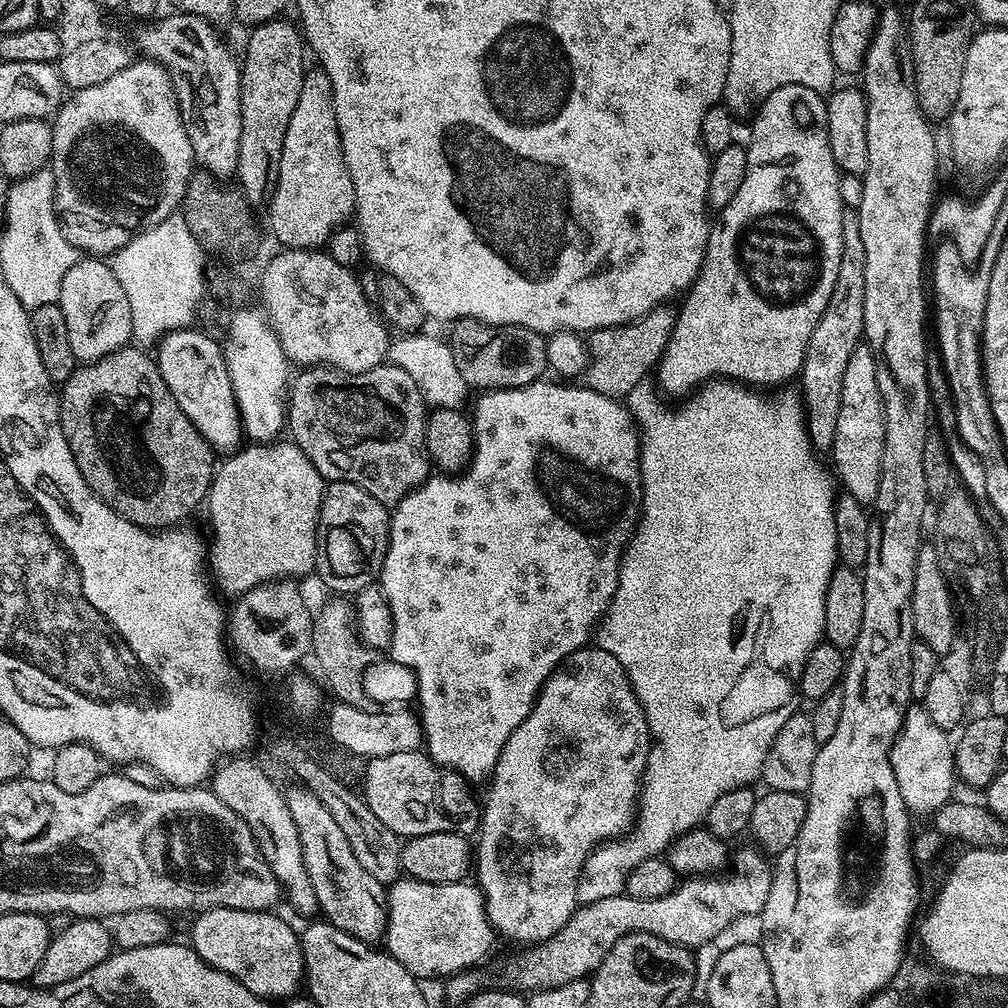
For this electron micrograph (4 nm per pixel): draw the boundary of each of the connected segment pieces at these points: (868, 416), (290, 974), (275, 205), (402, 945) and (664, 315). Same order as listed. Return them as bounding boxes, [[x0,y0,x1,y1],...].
[[830,342,886,505],[190,908,304,1002],[266,66,356,248],[385,876,494,979],[582,306,676,398]]

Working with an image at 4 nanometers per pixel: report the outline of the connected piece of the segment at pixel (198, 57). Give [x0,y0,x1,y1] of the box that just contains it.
[135,10,242,177]

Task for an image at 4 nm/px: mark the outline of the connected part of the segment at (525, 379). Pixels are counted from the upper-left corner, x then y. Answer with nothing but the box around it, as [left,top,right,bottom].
[451,319,549,389]

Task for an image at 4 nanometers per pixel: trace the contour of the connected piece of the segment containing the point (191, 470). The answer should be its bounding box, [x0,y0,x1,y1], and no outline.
[59,346,218,530]

